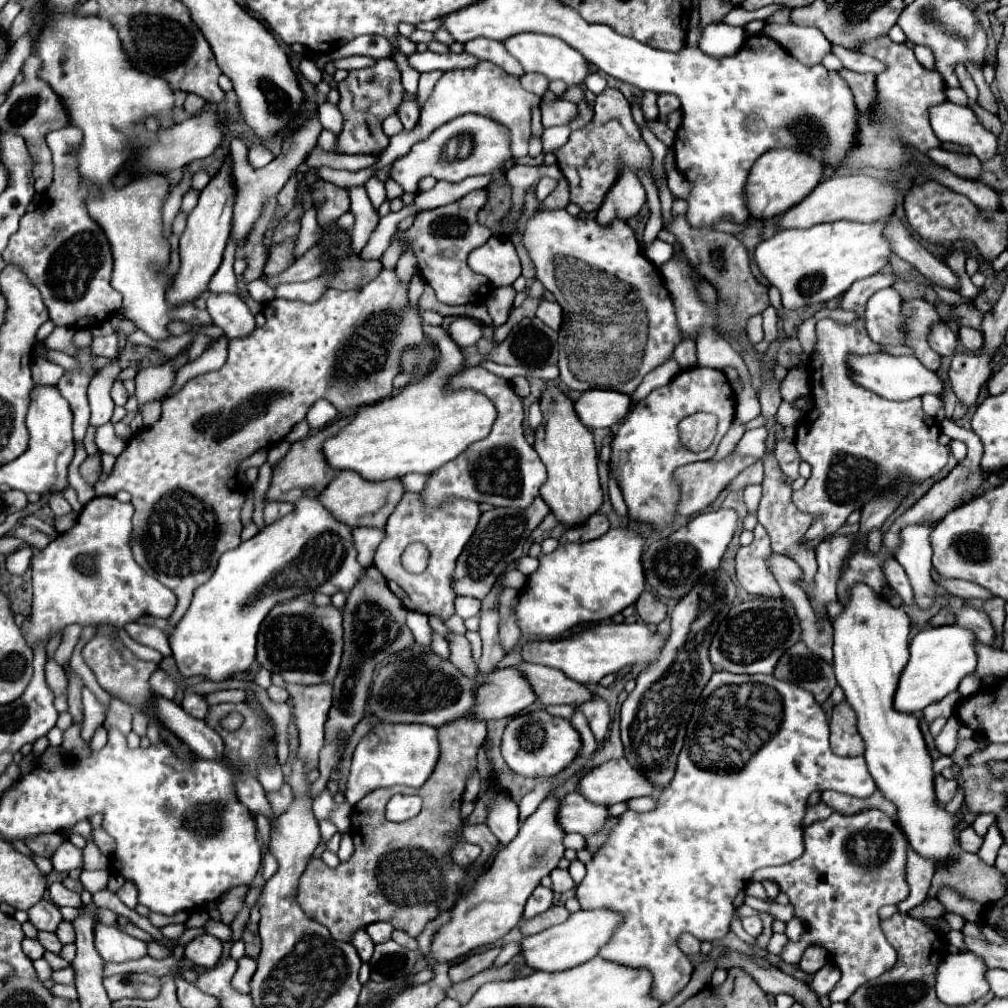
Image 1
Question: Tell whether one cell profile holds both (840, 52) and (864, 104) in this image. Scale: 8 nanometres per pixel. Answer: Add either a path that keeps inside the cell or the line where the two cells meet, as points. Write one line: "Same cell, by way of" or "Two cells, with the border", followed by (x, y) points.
Two cells, with the border (843, 68), (849, 69), (850, 71), (855, 71), (859, 74), (873, 73), (876, 76)

